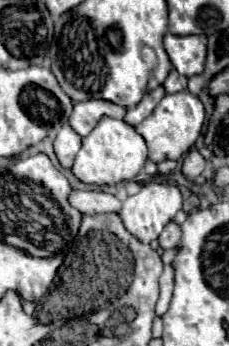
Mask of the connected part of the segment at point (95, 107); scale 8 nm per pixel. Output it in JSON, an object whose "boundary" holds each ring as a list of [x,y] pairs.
{"boundary":[[[91,99],[91,101],[81,101],[73,105],[73,113],[69,117],[71,127],[81,135],[89,135],[95,125],[99,123],[101,117],[113,117],[113,119],[123,119],[125,117],[125,107],[115,105],[111,101],[103,101],[103,99]]]}

